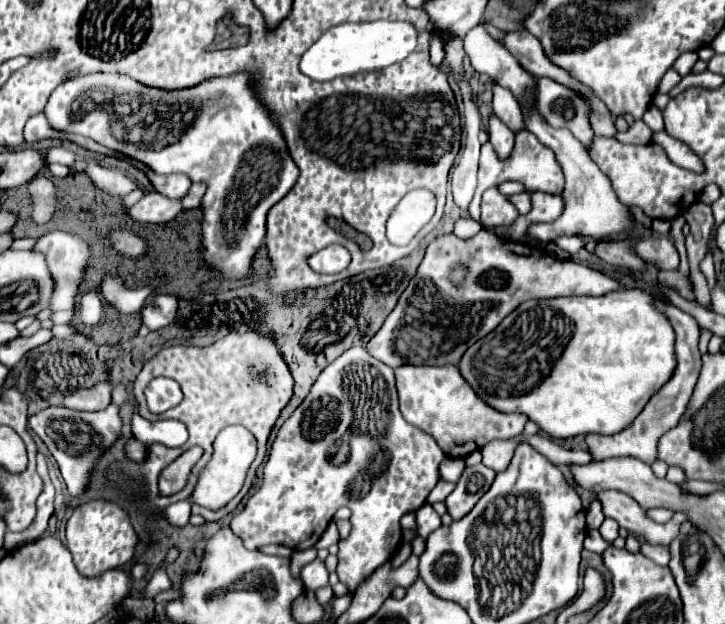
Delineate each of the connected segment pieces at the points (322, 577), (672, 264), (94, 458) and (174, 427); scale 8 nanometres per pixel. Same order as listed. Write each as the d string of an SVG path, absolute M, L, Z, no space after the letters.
M316 558L308 566L304 566L302 568L302 582L308 590L316 590L316 588L326 586L328 584L328 570L326 570L324 562Z
M648 236L640 244L636 244L636 252L656 270L678 270L680 256L670 238L664 236Z
M110 404L102 412L80 412L64 406L48 406L46 410L32 414L28 418L28 424L44 440L44 444L56 458L70 496L78 496L86 490L90 468L98 462L102 452L114 444L122 428L118 406L114 404Z
M134 412L134 416L132 416L132 434L144 446L158 442L168 447L177 447L188 439L187 428L182 422L178 422L178 420L148 422L138 412Z

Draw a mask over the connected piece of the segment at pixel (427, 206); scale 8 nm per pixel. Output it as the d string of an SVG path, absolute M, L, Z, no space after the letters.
M418 188L408 192L388 218L388 240L398 246L408 244L416 236L416 232L430 222L430 218L434 216L434 208L436 198L430 190Z

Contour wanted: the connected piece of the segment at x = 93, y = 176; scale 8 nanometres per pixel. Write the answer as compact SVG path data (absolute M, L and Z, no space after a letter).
M90 162L86 166L84 174L94 182L96 188L120 188L120 196L124 196L124 194L128 194L128 192L132 192L136 188L134 180L130 180L124 172L102 168L96 162Z

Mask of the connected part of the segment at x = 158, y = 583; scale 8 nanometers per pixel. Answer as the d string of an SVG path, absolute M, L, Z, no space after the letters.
M160 566L160 568L154 570L150 582L146 584L146 588L144 588L144 598L154 598L156 594L160 594L160 592L164 592L164 590L170 590L170 588L176 590L176 586L174 586L174 584L170 582L170 578L166 576L164 566Z

